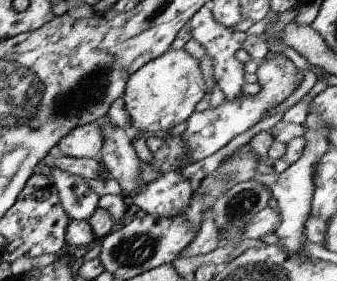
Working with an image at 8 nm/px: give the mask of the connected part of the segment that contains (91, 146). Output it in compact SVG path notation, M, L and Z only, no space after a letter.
M99 121L77 126L58 139L56 148L64 156L98 159L102 144Z

